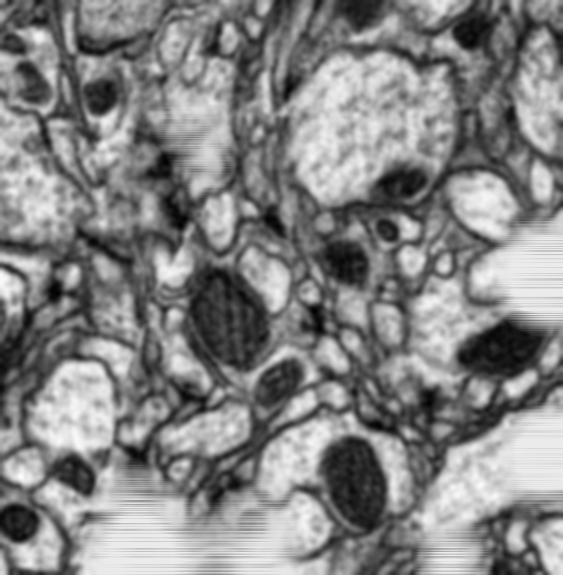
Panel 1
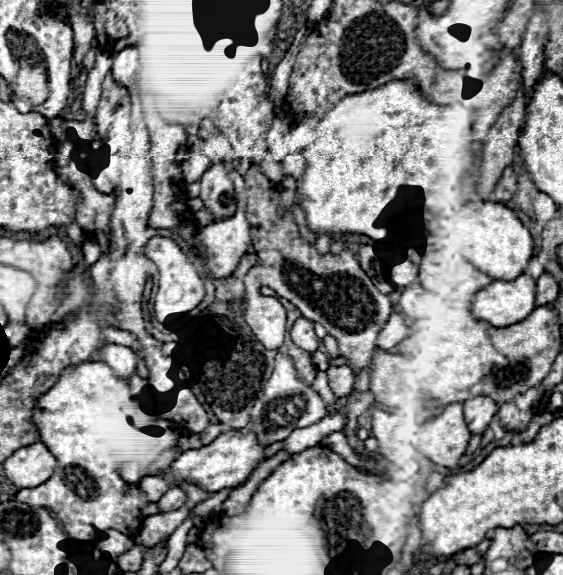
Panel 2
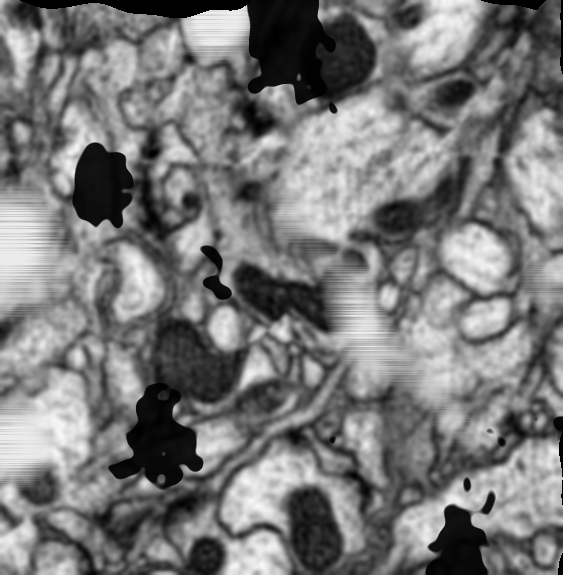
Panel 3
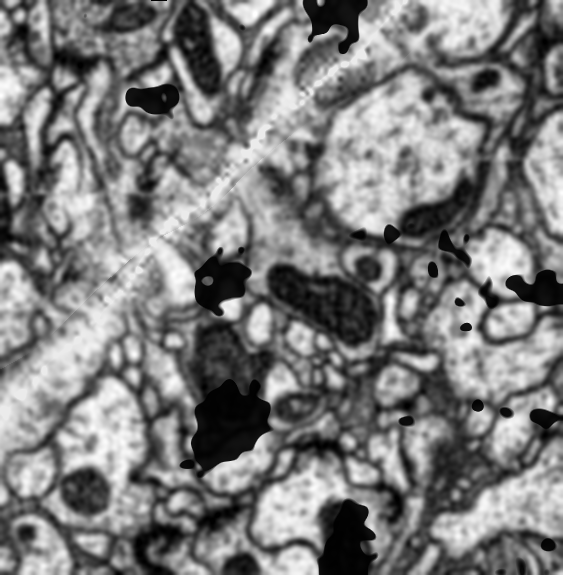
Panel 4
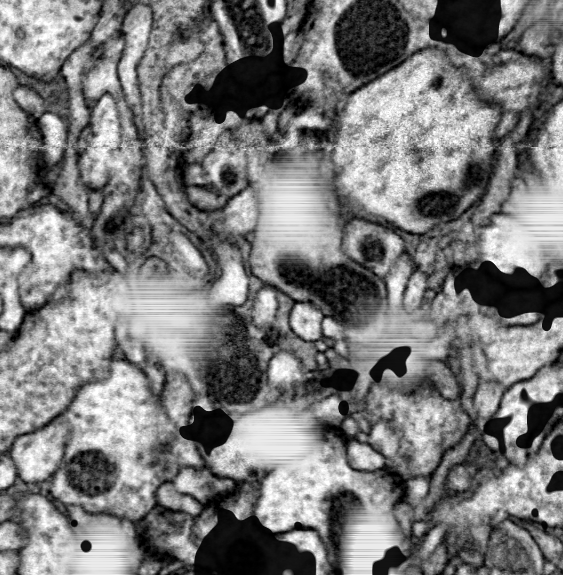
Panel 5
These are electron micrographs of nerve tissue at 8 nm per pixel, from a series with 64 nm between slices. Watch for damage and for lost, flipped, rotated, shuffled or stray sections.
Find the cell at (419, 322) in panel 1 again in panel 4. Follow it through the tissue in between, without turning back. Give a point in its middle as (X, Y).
(477, 370)

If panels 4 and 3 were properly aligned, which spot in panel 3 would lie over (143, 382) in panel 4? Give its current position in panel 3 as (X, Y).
(104, 378)

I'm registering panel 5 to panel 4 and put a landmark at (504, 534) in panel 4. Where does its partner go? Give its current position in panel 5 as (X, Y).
(507, 521)

